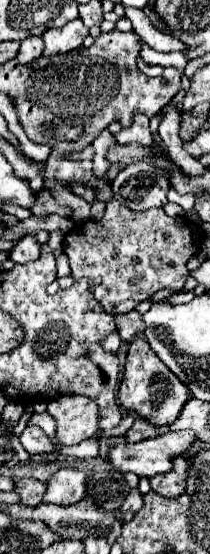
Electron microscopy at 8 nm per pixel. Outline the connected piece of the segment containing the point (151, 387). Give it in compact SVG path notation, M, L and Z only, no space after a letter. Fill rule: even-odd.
M135 338L129 344L125 372L119 386L121 406L127 410L135 410L139 418L157 428L167 428L171 426L171 422L175 422L175 418L179 418L187 400L187 386L183 386L183 382L179 382L179 378L175 378L175 374L171 374L171 370L167 370L167 366L163 366L163 362L155 358L155 354L151 354L151 346L147 346L143 338Z

